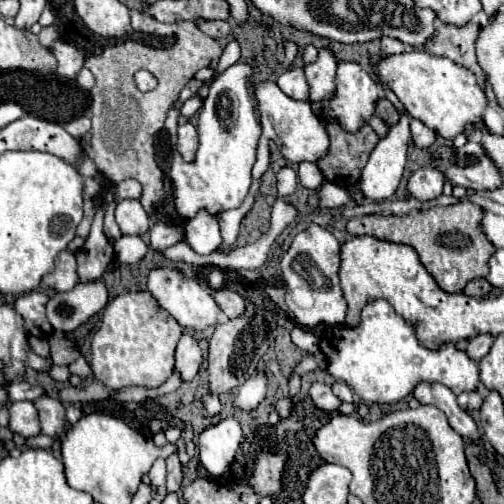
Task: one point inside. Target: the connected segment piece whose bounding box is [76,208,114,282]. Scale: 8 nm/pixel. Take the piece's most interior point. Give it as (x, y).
(93, 258)

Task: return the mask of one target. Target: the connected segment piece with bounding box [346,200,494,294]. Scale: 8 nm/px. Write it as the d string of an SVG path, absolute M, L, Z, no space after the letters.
M460 200L452 206L436 206L424 212L424 218L406 216L360 216L346 224L350 236L374 236L378 240L388 240L396 244L408 244L416 250L420 262L436 280L436 284L448 292L462 292L464 286L474 278L484 278L488 274L488 260L494 254L492 242L480 232L482 208L470 200Z

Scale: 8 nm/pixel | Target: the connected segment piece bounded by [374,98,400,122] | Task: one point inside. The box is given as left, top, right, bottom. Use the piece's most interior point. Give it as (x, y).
(384, 109)

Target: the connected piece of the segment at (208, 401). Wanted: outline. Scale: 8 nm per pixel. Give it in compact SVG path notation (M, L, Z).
M210 392L204 396L204 408L206 408L208 416L212 416L212 418L222 414L222 404L220 404L220 400L214 398L214 396L210 396Z

